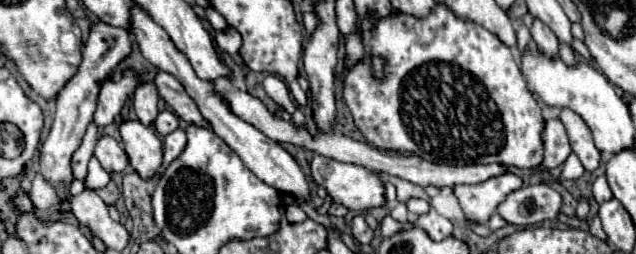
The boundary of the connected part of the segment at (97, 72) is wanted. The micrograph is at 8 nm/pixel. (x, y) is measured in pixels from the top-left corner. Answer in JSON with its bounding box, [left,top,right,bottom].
[41,22,131,208]

